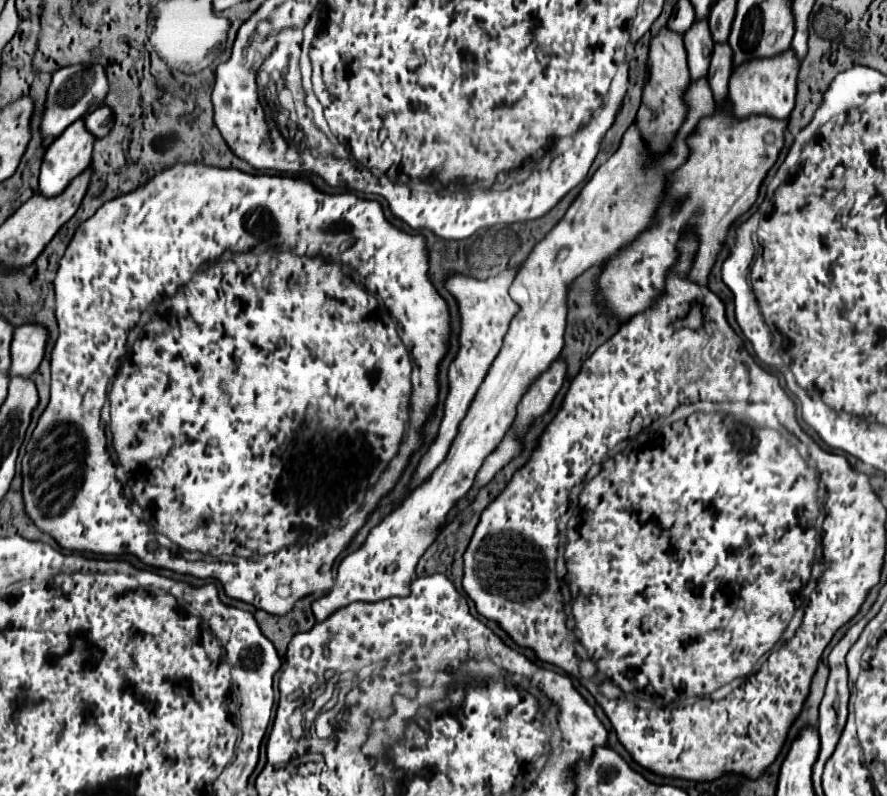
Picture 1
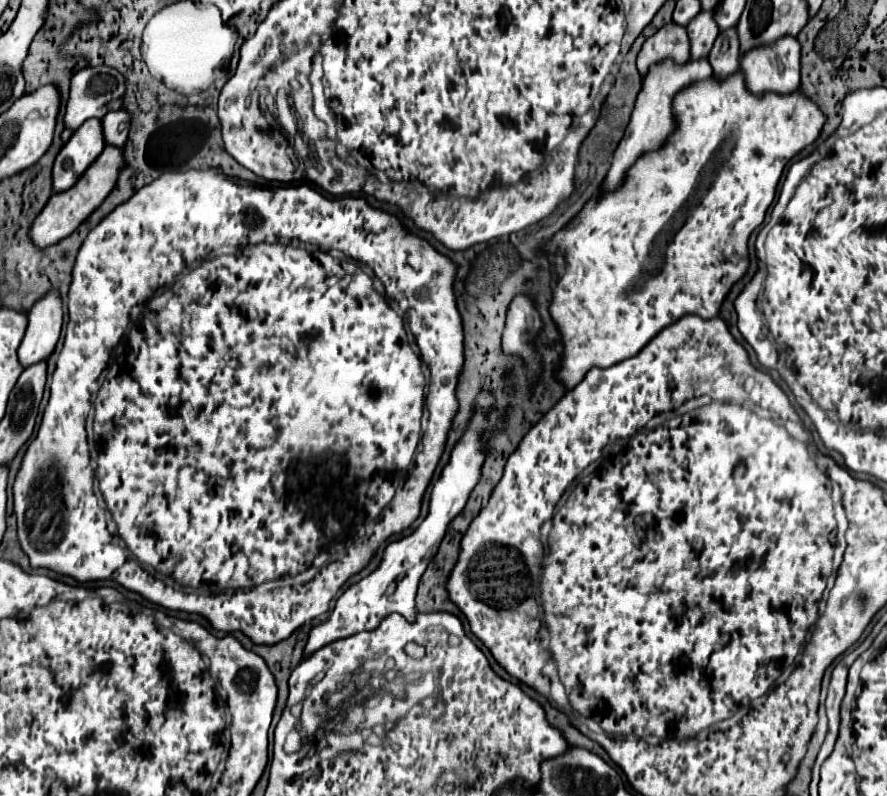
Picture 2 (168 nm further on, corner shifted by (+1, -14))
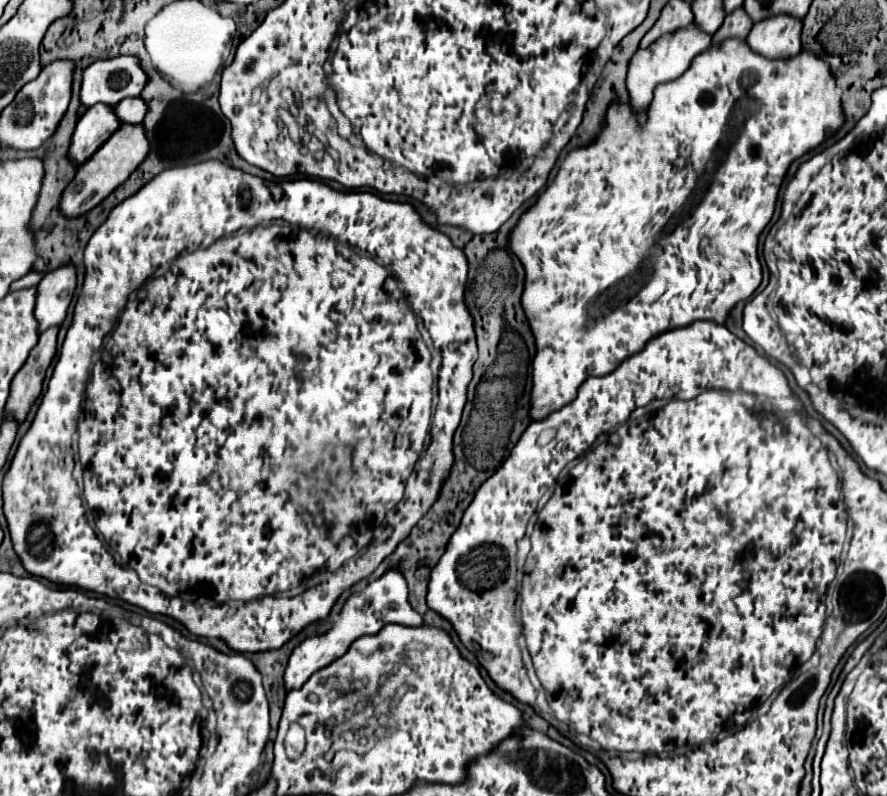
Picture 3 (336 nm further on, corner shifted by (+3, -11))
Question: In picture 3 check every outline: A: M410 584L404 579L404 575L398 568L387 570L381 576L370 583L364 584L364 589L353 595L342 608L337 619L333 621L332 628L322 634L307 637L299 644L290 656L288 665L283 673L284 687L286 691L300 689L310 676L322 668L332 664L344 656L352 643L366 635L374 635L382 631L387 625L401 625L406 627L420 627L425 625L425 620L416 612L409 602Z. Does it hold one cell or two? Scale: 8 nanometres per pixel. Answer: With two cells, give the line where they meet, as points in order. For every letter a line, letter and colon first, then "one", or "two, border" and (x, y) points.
A: one

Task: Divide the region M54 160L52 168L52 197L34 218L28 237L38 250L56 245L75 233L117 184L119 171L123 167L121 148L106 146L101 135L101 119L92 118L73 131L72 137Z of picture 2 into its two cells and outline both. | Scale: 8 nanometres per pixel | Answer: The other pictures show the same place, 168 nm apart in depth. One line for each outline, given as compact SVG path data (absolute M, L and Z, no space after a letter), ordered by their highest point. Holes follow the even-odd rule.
M92 118L82 123L54 160L51 172L53 193L63 193L74 187L106 147L101 135L101 119Z
M107 146L96 161L81 175L74 187L68 189L68 191L63 191L63 193L52 194L52 197L48 199L45 207L34 218L32 226L29 228L28 237L33 247L42 250L51 247L51 245L56 245L56 243L70 236L71 233L75 233L79 225L102 204L116 186L121 167L123 167L121 148Z

